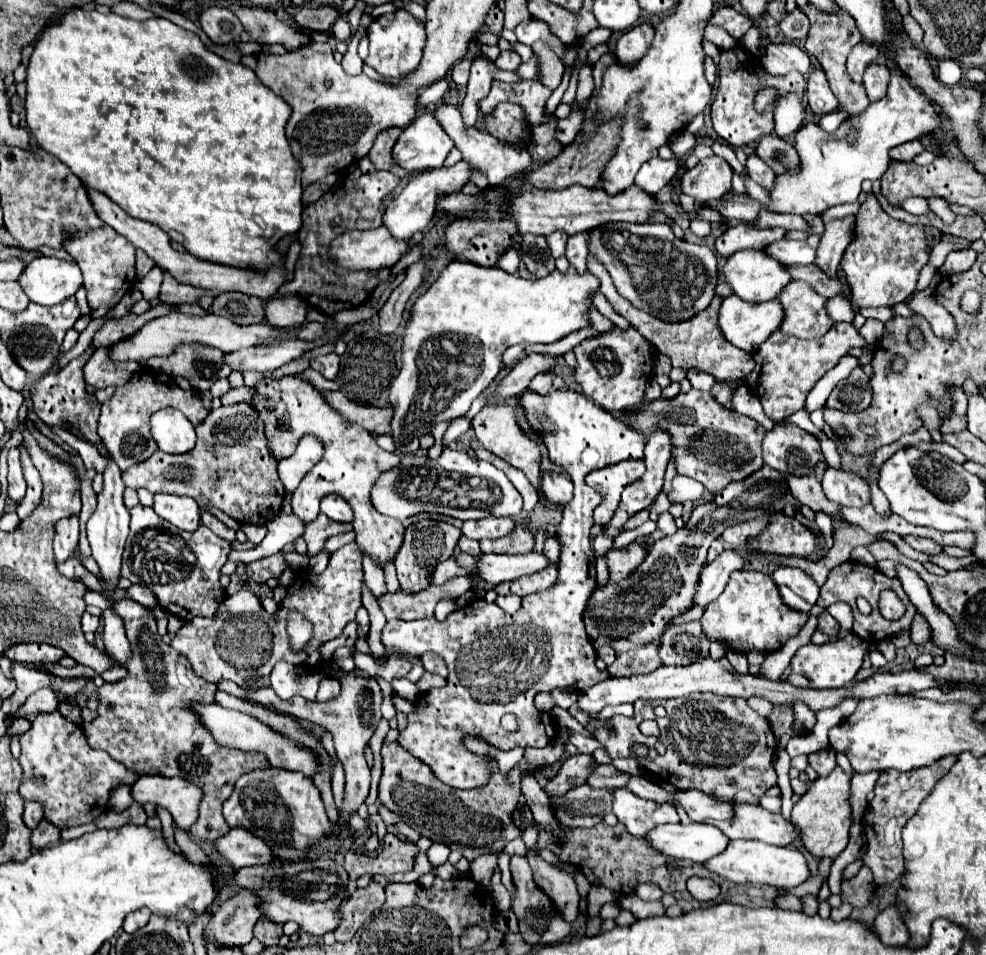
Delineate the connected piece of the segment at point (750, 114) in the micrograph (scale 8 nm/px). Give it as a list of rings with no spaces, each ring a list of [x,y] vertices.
[[[735,44],[729,50],[721,50],[721,60],[719,60],[719,88],[715,94],[715,100],[711,104],[711,120],[715,132],[727,140],[731,146],[743,146],[757,142],[759,138],[767,136],[773,132],[773,108],[767,108],[765,112],[757,112],[753,108],[755,96],[763,88],[775,88],[777,94],[787,94],[795,92],[803,96],[805,92],[805,80],[799,72],[791,72],[785,76],[771,76],[767,70],[763,70],[761,62],[757,56],[747,54],[743,46]]]

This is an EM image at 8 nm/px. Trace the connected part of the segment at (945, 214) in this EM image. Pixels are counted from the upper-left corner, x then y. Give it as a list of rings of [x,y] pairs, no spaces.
[[[929,198],[927,202],[929,202],[929,208],[931,208],[943,222],[951,224],[951,222],[955,220],[955,214],[949,210],[949,206],[947,206],[945,200],[941,200],[941,198]]]

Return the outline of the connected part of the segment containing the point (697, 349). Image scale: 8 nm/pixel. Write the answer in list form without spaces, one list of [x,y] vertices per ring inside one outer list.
[[[589,254],[589,262],[587,262],[587,270],[591,274],[595,274],[601,280],[601,294],[609,300],[609,304],[615,308],[617,314],[621,314],[623,318],[627,318],[627,322],[639,330],[639,334],[643,334],[643,338],[647,338],[661,354],[665,354],[671,360],[673,368],[685,368],[685,370],[701,370],[707,372],[711,376],[715,376],[717,380],[735,380],[735,378],[743,378],[747,376],[753,368],[753,356],[749,352],[743,352],[739,348],[735,348],[733,344],[729,344],[723,338],[723,332],[719,330],[717,324],[717,314],[719,314],[719,306],[723,302],[721,296],[715,296],[711,300],[711,304],[707,306],[707,310],[699,312],[695,318],[687,320],[687,322],[679,322],[679,324],[671,324],[671,322],[659,322],[659,318],[653,318],[651,314],[643,312],[643,310],[635,310],[631,306],[631,302],[627,302],[623,296],[617,294],[611,276],[607,274],[605,266],[601,262],[597,262],[597,258],[593,254]]]

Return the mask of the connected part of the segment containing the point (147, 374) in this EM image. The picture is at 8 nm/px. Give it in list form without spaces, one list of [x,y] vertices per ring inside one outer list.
[[[145,370],[141,374],[135,374],[125,386],[115,388],[113,396],[101,404],[97,434],[101,436],[105,448],[109,450],[111,458],[117,462],[121,470],[145,462],[157,450],[157,444],[151,436],[149,418],[153,412],[161,408],[181,408],[185,416],[191,416],[191,422],[195,426],[209,414],[209,410],[203,408],[199,392],[195,392],[191,398],[191,390],[181,390],[171,376],[155,370]]]

